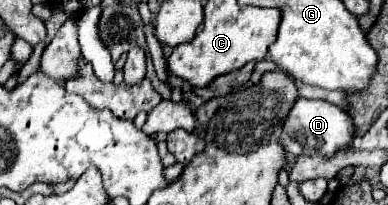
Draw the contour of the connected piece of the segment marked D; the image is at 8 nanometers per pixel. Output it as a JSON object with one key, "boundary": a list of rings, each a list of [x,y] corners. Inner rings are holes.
{"boundary":[[[296,99],[292,109],[288,111],[284,125],[282,125],[282,135],[280,135],[280,145],[288,155],[322,155],[328,157],[336,153],[338,149],[344,149],[346,145],[352,143],[354,131],[352,131],[352,121],[346,111],[340,107],[320,101],[320,99]]]}

